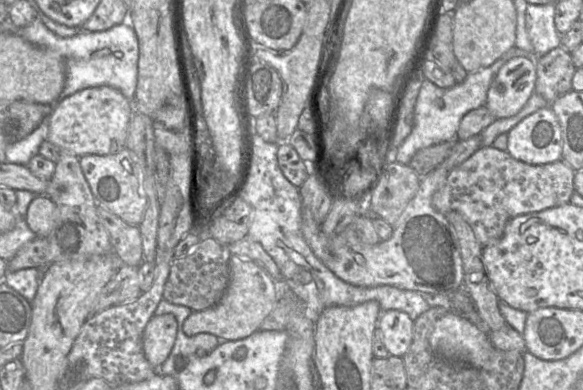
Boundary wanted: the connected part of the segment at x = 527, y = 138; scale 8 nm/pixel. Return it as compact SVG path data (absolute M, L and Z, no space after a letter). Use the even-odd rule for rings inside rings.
M550 106L524 118L507 133L507 137L507 152L516 160L530 165L561 160L561 129Z

